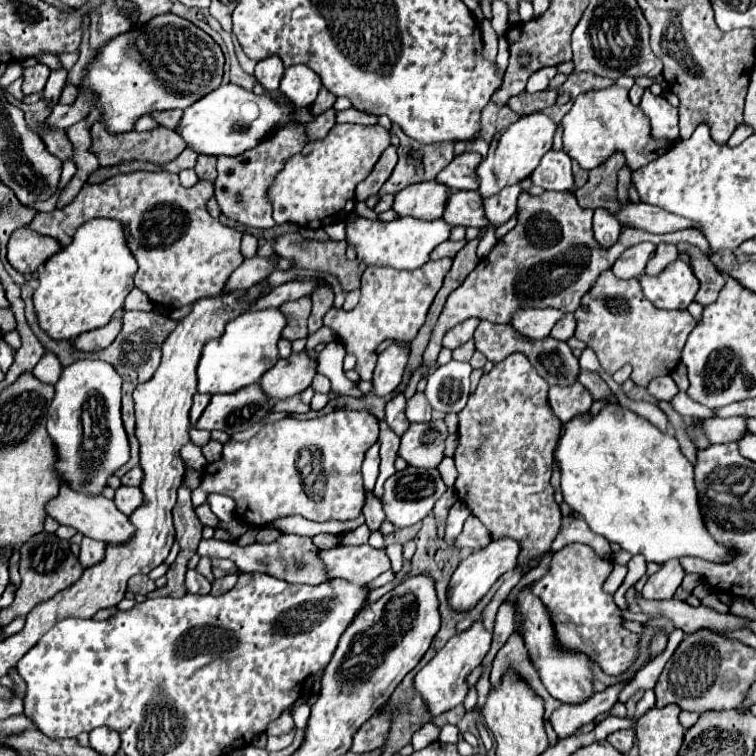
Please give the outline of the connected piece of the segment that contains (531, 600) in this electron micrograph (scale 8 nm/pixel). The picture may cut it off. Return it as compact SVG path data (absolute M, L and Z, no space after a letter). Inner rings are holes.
M522 589L520 599L518 599L518 607L524 617L522 637L524 637L526 649L530 653L532 665L540 673L540 679L542 679L544 687L548 689L548 693L554 699L558 699L560 703L568 703L568 705L576 705L576 703L590 699L594 695L594 689L592 689L594 677L592 677L592 669L588 665L588 659L582 653L562 651L556 645L556 637L554 637L552 623L548 621L548 613L544 613L544 605L540 605L540 601L536 601L536 597L532 597L532 593L528 593L528 589Z

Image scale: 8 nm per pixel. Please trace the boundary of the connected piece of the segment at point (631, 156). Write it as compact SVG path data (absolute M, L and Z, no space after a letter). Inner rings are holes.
M618 85L578 95L572 109L562 119L562 129L564 151L574 161L578 161L582 169L594 169L602 165L610 155L624 153L626 167L630 167L630 171L636 171L674 147L672 141L660 141L650 135L650 119L642 113L640 107L630 103L628 91Z

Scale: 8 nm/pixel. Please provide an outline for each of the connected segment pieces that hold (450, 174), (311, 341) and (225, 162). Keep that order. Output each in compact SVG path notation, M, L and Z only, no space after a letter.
M466 151L458 157L452 159L452 163L448 167L444 167L440 171L440 175L436 179L440 179L444 185L468 185L468 187L450 187L452 191L456 189L470 189L470 191L476 191L480 181L476 177L476 167L480 165L482 157L474 151Z
M322 326L316 333L307 337L307 343L304 351L312 351L317 344L324 342L325 344L327 344L332 340L335 340L335 338L335 333L332 332L332 330L329 327Z
M288 125L284 129L278 129L272 137L264 139L258 147L250 149L248 153L242 153L240 157L220 157L218 159L218 177L214 181L214 195L222 209L222 213L234 221L240 221L248 227L268 229L274 227L272 219L272 207L268 205L268 183L272 183L272 177L278 173L280 167L284 167L284 161L292 155L296 155L302 145L306 145L306 133L304 125Z

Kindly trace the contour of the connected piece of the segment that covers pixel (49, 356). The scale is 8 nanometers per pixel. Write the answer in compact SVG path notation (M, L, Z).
M46 351L44 357L40 359L40 363L34 367L34 377L42 383L48 383L48 385L54 385L60 379L60 373L62 373L60 361L50 351Z

